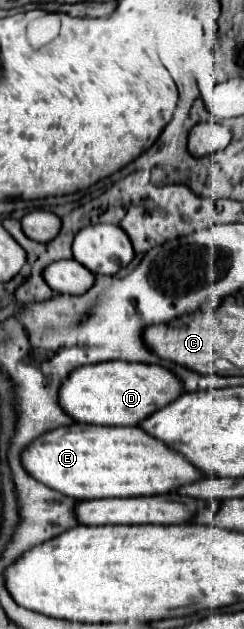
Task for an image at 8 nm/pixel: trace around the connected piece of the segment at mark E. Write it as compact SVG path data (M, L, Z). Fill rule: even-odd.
M76 422L56 428L34 440L22 454L22 462L36 480L76 500L168 494L180 484L204 478L182 454L148 436L140 426L88 426Z

